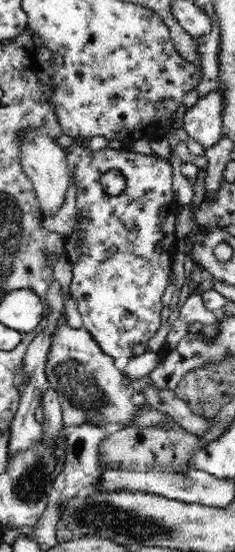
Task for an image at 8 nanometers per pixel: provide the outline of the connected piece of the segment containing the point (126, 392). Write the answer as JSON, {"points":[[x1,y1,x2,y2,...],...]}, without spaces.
{"points":[[63,322,57,325,53,337,45,376,50,387,57,390,65,428,81,427,83,424,97,428,126,428,138,410,137,404,133,403,133,395,137,393,136,383,115,367,114,357,105,354,84,327,73,329]]}

